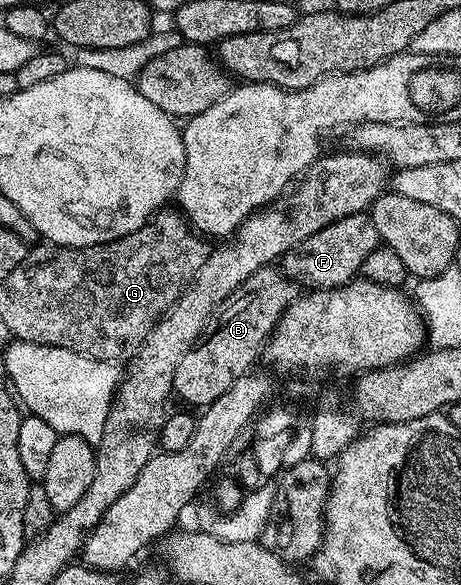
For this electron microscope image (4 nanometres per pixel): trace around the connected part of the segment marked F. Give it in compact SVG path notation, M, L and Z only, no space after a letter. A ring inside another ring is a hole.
M367 214L342 217L342 221L334 221L334 225L318 229L314 237L306 237L302 245L287 251L282 257L282 270L289 279L300 285L305 283L305 288L308 289L341 287L360 275L362 263L379 246L381 246L380 234L376 232L376 226Z

